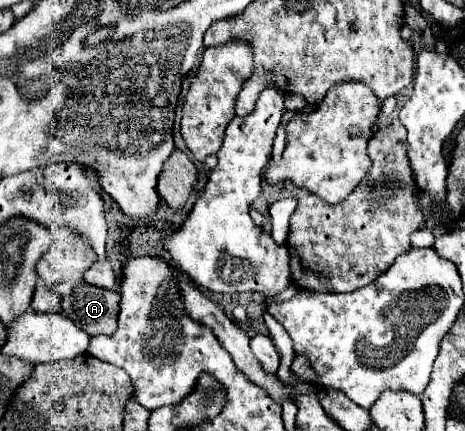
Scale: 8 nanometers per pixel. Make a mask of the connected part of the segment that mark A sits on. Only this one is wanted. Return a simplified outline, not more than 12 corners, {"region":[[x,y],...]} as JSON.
{"region":[[80,283],[62,313],[92,337],[112,335],[118,291]]}

